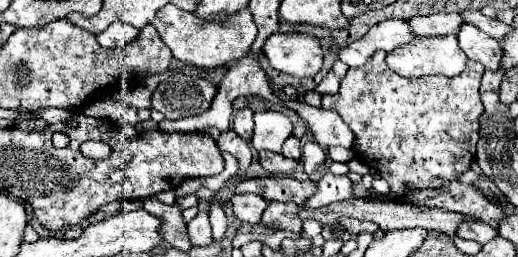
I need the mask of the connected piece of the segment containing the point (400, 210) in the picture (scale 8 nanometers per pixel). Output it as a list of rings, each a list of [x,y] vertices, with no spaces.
[[[349,198],[349,200],[343,200],[343,202],[335,202],[333,206],[327,206],[327,208],[319,208],[319,210],[303,210],[299,212],[301,220],[305,218],[315,218],[319,220],[321,224],[337,224],[341,216],[347,216],[347,218],[357,218],[357,220],[369,220],[369,222],[375,222],[379,228],[383,230],[391,230],[391,228],[435,228],[435,230],[441,230],[449,236],[455,234],[455,228],[457,228],[457,222],[463,222],[463,218],[467,220],[473,220],[471,216],[463,216],[463,214],[455,214],[455,212],[447,212],[447,210],[437,210],[437,208],[419,208],[415,204],[405,204],[405,202],[399,202],[399,204],[387,204],[387,200],[357,200],[357,198]]]

